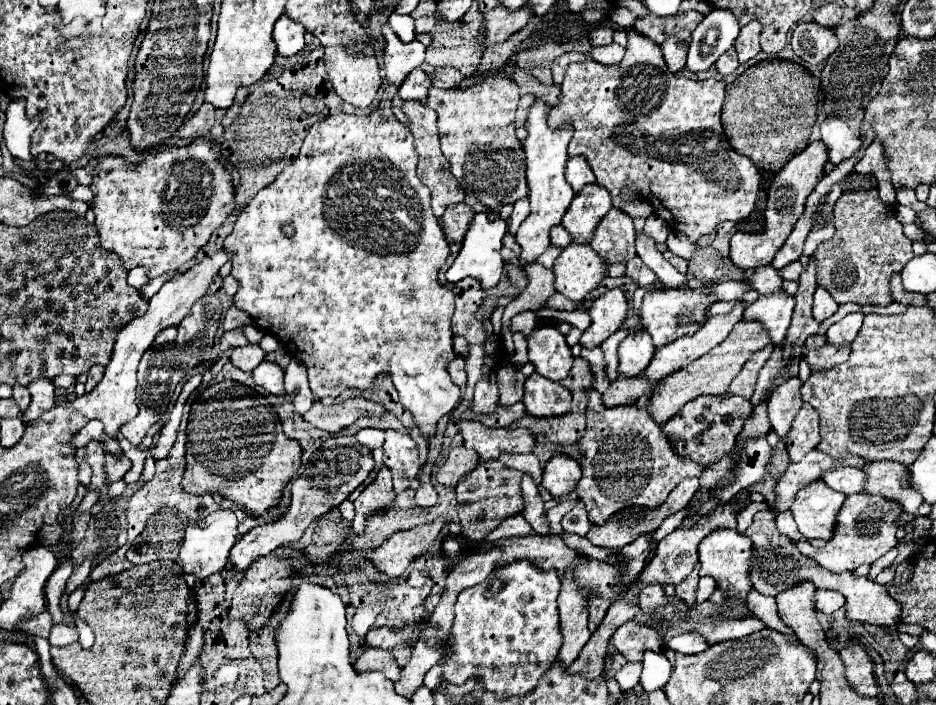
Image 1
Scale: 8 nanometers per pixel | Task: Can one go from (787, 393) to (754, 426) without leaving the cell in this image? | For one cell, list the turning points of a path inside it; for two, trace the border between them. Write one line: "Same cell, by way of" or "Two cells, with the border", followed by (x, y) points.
Two cells, with the border (770, 392), (771, 396), (768, 400), (767, 411), (768, 416), (770, 417), (772, 431)

